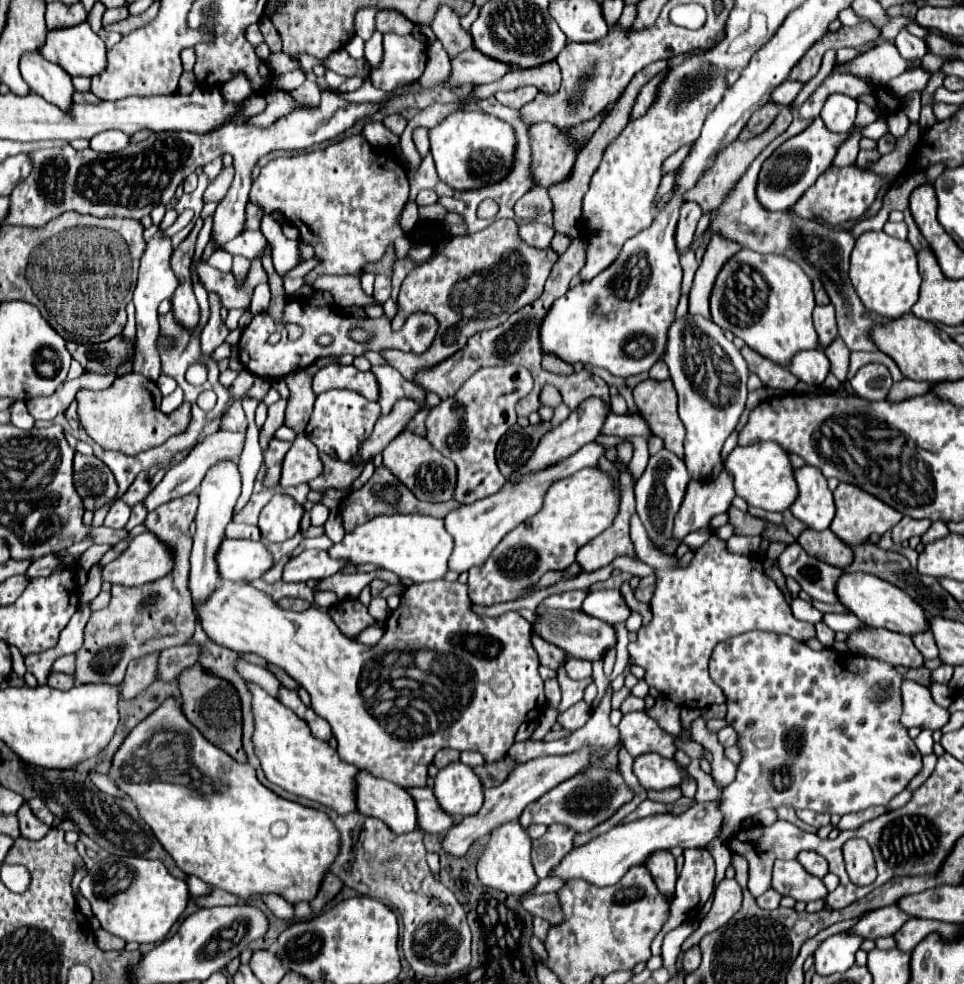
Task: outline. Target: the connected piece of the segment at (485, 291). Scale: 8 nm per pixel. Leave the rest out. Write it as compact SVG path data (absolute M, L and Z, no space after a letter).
M496 219L478 233L452 237L438 257L408 273L400 289L398 313L392 319L394 331L398 331L398 327L402 327L402 319L414 311L434 315L438 319L438 335L434 337L434 343L422 355L406 355L404 351L394 349L380 351L380 355L410 381L416 371L432 367L462 349L474 333L504 323L514 311L536 301L542 295L556 259L558 253L554 249L538 249L524 243L514 219Z

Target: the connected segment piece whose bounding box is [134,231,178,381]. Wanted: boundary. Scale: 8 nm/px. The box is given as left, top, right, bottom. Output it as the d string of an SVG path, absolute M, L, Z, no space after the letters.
M158 231L148 243L146 243L146 251L142 255L140 261L140 273L138 273L138 285L134 291L134 305L136 305L136 361L134 361L134 371L142 373L144 377L156 381L160 375L160 355L156 349L156 337L160 331L158 325L158 305L168 299L176 287L178 287L178 279L170 267L170 255L172 255L172 243L170 239L162 237L162 231Z

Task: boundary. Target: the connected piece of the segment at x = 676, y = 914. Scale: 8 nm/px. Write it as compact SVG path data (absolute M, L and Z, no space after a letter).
M686 849L684 851L684 867L682 867L676 881L676 893L670 903L670 915L668 915L662 931L652 941L652 955L660 955L660 945L662 945L662 939L668 931L676 929L678 925L682 925L688 919L694 919L700 913L700 909L710 901L710 897L714 893L714 875L716 875L714 859L706 849Z

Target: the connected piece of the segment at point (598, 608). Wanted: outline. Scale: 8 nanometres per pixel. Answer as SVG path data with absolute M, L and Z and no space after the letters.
M604 589L604 591L590 591L582 603L582 611L602 619L604 623L618 625L630 617L630 607L626 605L622 593L618 589Z

